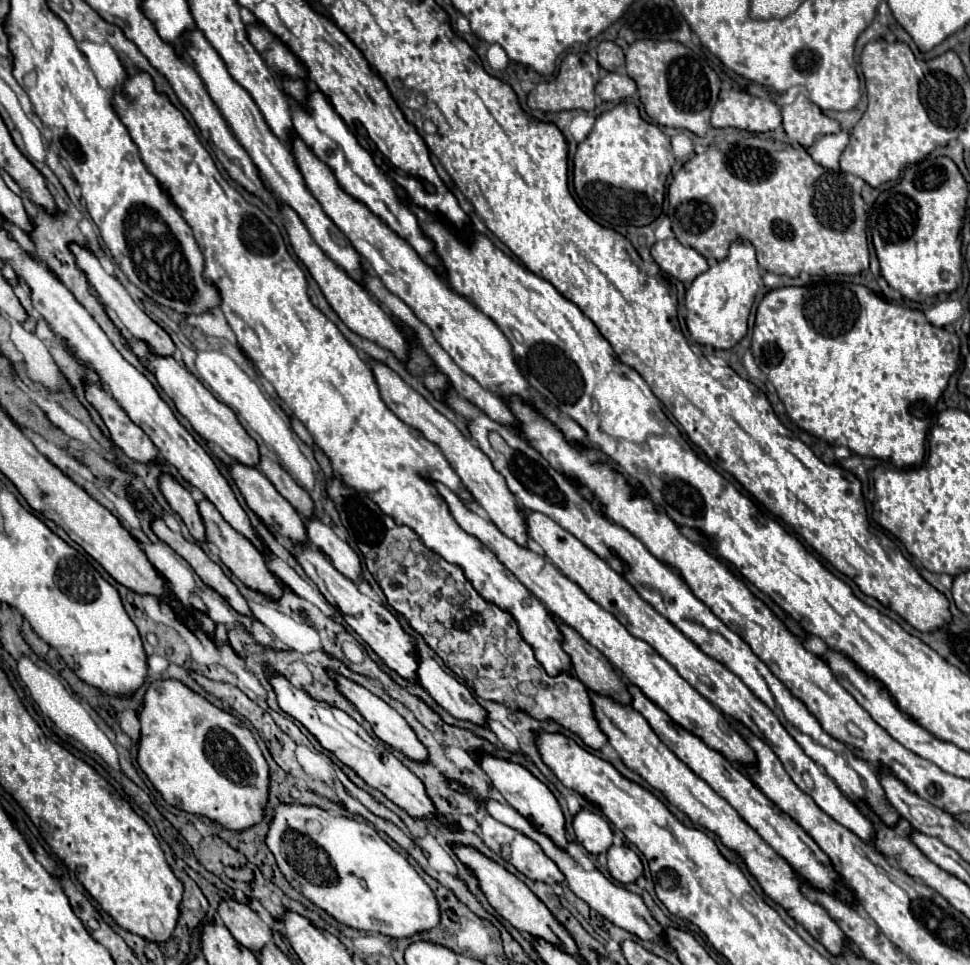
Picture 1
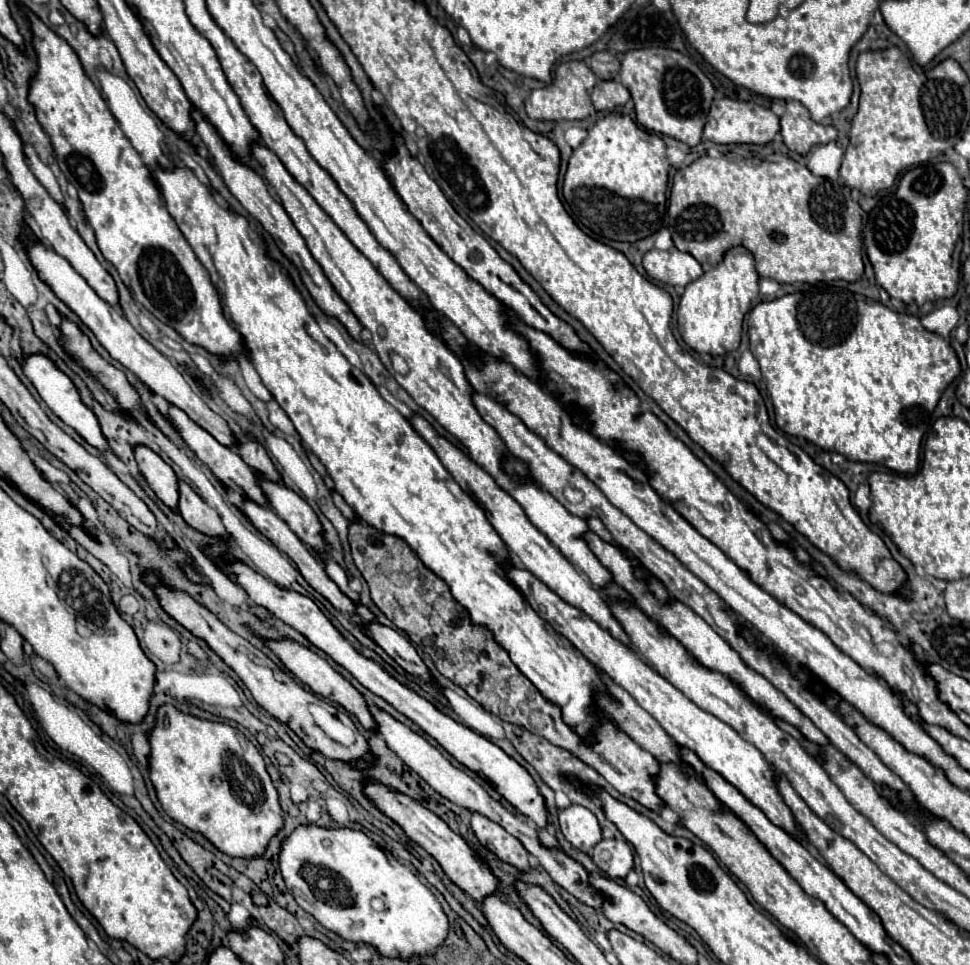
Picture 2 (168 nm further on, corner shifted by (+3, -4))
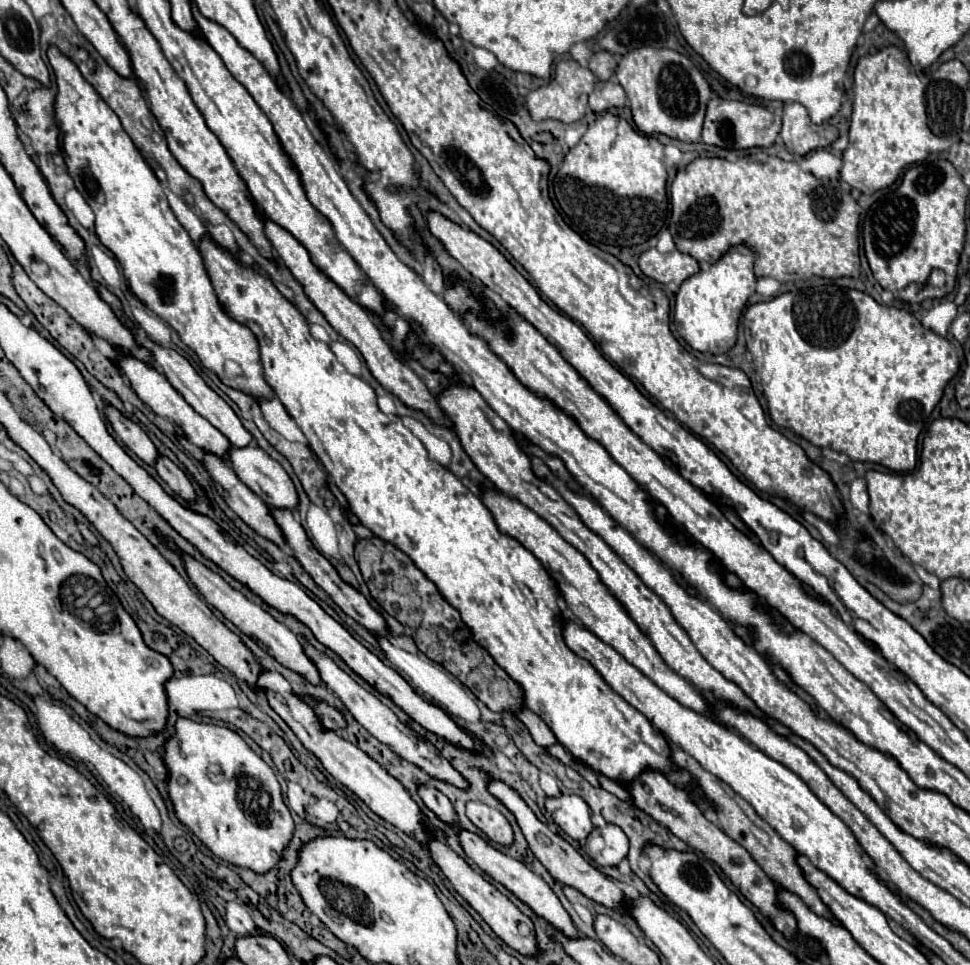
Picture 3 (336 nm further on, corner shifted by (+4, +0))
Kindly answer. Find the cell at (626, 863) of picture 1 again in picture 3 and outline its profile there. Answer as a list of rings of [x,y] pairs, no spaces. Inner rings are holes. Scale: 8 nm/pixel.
[[[606,824],[590,832],[584,852],[586,850],[596,866],[618,866],[618,862],[628,854],[628,838],[618,830],[618,826]]]

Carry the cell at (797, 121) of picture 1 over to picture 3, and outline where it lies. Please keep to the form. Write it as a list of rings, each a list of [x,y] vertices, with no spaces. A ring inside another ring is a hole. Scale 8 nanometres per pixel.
[[[798,102],[784,104],[782,116],[782,138],[790,152],[794,154],[808,154],[816,148],[828,148],[836,138],[838,130],[830,124],[812,124],[806,108]]]

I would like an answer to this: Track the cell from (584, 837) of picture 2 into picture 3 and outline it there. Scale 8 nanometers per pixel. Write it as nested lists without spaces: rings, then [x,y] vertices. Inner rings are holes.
[[[562,794],[556,798],[546,798],[546,810],[552,820],[574,840],[584,842],[592,832],[594,824],[590,822],[590,808],[586,802],[574,794]]]

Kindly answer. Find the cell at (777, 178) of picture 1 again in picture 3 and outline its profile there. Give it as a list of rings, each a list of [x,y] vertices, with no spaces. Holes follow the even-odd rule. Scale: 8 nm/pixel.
[[[740,156],[734,161],[696,158],[686,168],[678,170],[670,186],[670,196],[672,218],[668,230],[676,248],[680,252],[686,250],[698,262],[714,264],[730,246],[746,244],[756,256],[756,293],[762,294],[764,298],[802,290],[813,277],[856,278],[860,274],[860,210],[850,196],[850,190],[844,188],[840,180],[816,178],[814,174],[804,172],[796,162],[784,162],[776,156],[770,156],[768,163],[764,164],[752,162],[748,156]]]

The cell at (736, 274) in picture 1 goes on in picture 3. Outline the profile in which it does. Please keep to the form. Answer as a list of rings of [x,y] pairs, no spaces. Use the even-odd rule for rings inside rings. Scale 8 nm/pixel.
[[[734,246],[708,270],[698,272],[682,282],[680,290],[676,292],[674,324],[678,334],[694,350],[724,354],[736,344],[738,318],[756,286],[752,264],[754,264],[752,250],[746,246]]]

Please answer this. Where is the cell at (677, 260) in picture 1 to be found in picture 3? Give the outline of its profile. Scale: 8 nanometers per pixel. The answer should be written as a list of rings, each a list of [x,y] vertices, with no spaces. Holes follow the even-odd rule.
[[[656,248],[646,250],[640,258],[638,258],[638,266],[644,272],[644,276],[660,282],[660,284],[682,284],[686,278],[694,276],[700,268],[698,262],[688,256],[682,254],[678,250],[670,252],[670,254],[662,254]]]

